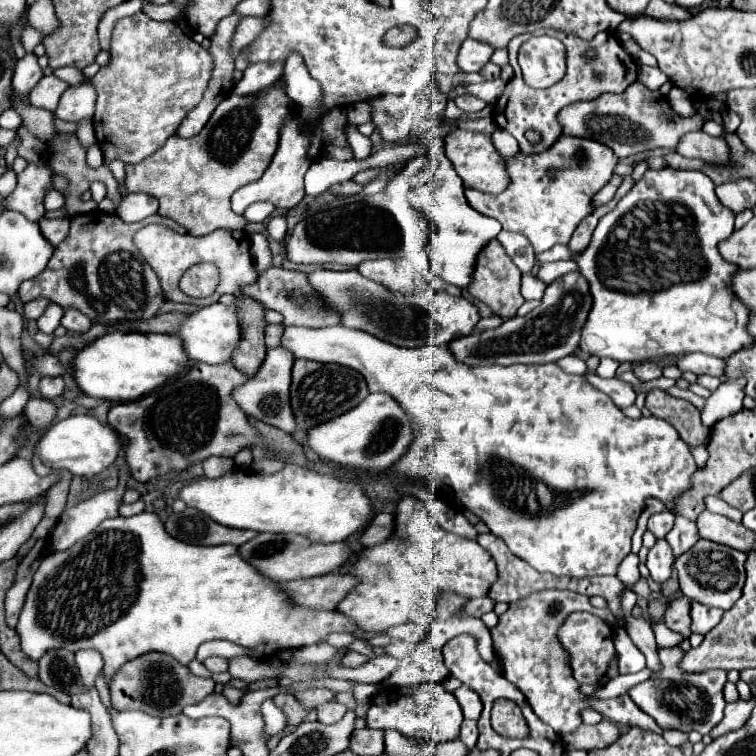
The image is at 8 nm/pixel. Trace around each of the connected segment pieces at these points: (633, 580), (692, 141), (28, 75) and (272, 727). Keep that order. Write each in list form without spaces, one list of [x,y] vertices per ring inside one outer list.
[[[628,553],[626,557],[624,557],[624,561],[620,563],[620,567],[618,567],[618,573],[616,573],[616,577],[628,587],[628,589],[632,589],[636,583],[638,583],[638,579],[640,579],[640,571],[638,571],[638,555],[636,553]]]
[[[704,131],[688,133],[676,145],[676,153],[688,159],[702,159],[706,163],[726,163],[728,161],[728,145],[722,137],[706,135]]]
[[[26,55],[24,59],[16,61],[14,77],[12,77],[12,89],[14,97],[26,99],[28,93],[36,87],[36,83],[42,79],[42,69],[36,61],[36,55]]]
[[[266,699],[262,705],[260,705],[260,711],[262,711],[262,717],[264,717],[264,735],[266,739],[282,733],[284,725],[286,725],[286,717],[282,715],[282,711],[278,711],[278,707],[272,703],[272,699]]]

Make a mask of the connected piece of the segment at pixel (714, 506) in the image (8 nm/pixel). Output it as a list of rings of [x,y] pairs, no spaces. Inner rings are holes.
[[[706,497],[704,501],[706,501],[706,509],[708,509],[708,511],[712,511],[712,513],[728,515],[728,517],[730,517],[730,519],[734,519],[734,521],[740,521],[740,519],[742,519],[742,513],[740,513],[738,509],[734,509],[734,507],[730,507],[730,505],[726,505],[720,497]]]

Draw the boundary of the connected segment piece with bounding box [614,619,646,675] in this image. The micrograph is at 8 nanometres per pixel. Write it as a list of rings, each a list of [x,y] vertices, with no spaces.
[[[616,619],[616,635],[614,635],[614,645],[616,651],[620,653],[620,661],[618,661],[618,671],[622,675],[626,673],[638,673],[646,667],[646,659],[642,657],[642,653],[632,645],[632,641],[628,639],[626,631],[620,627],[618,619]]]

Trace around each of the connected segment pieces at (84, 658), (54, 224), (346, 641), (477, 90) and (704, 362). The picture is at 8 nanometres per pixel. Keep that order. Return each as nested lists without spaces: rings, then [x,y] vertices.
[[[78,651],[76,665],[80,671],[80,679],[84,687],[94,687],[98,673],[102,671],[102,657],[96,651]]]
[[[42,217],[38,221],[42,235],[56,247],[68,235],[68,219],[48,219]]]
[[[330,633],[330,635],[326,635],[326,639],[324,639],[324,643],[334,645],[334,647],[338,647],[338,649],[348,647],[352,641],[354,641],[354,635],[350,635],[350,633]]]
[[[496,79],[492,83],[480,83],[480,85],[466,85],[466,89],[474,95],[474,97],[480,97],[482,101],[486,103],[494,103],[500,99],[500,95],[504,93],[504,81],[502,79]]]
[[[690,353],[678,363],[680,371],[692,371],[696,375],[722,375],[724,361],[718,357],[710,357],[706,353]]]

